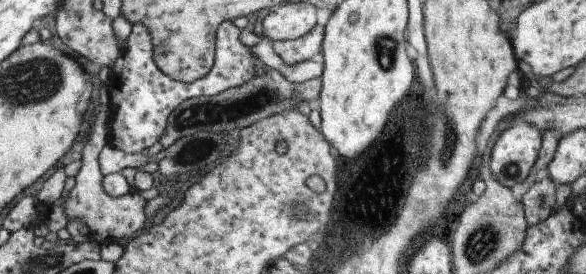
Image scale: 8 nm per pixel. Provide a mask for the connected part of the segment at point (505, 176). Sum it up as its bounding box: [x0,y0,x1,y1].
[489,120,541,188]

